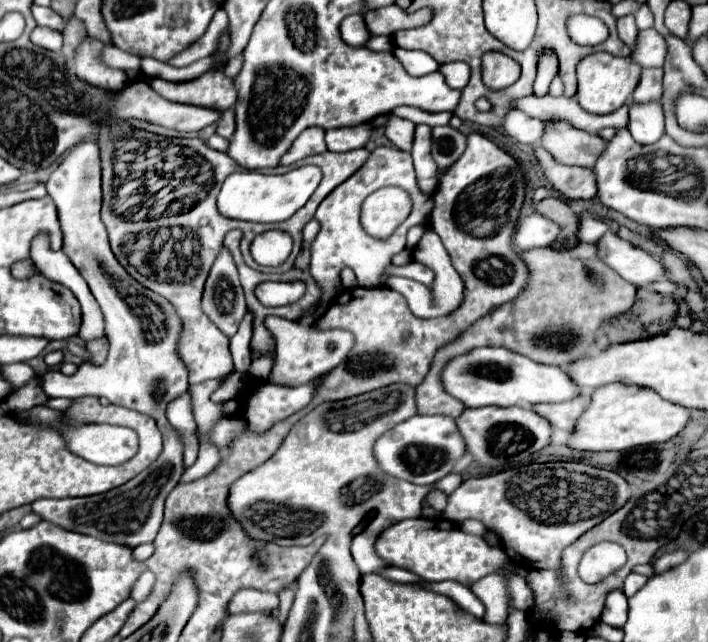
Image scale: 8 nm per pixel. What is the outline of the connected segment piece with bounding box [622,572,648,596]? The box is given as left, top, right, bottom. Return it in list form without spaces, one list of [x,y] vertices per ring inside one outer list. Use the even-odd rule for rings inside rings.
[[[632,572],[632,574],[628,574],[628,578],[624,580],[624,588],[622,588],[622,590],[624,590],[626,596],[632,596],[632,594],[638,592],[638,588],[644,586],[646,582],[648,582],[646,576],[642,576],[642,574],[634,574],[634,572]]]

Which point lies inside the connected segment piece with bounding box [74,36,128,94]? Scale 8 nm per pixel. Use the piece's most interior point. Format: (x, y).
(87, 66)

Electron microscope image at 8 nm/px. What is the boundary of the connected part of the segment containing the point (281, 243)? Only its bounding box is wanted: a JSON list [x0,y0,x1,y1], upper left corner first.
[252,230,293,266]

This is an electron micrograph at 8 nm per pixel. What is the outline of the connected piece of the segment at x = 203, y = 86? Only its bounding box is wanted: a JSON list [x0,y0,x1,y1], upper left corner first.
[148,30,238,112]

